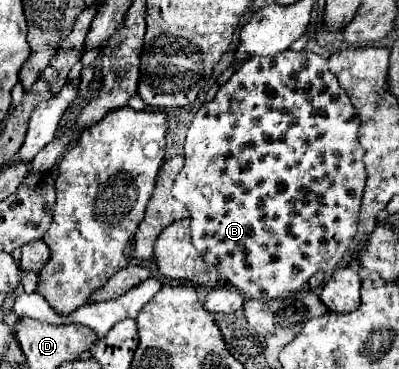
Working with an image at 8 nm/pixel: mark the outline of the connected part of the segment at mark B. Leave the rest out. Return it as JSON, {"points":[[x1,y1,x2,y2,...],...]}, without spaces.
{"points":[[288,50,288,52,282,52,280,56,272,56,272,58,246,60,230,76,230,80,224,86,220,86,214,100,202,104,202,108,196,112,194,122,188,128,186,142,184,142,184,160,186,162,172,186,172,196,176,200,180,200,190,212,190,236,192,236,192,244,200,252,200,256,208,264,216,266,228,284,232,284,244,296,256,298,260,302,268,302,268,300,286,296,290,292,296,292,318,270,324,270,324,272,336,270,338,264,350,252,350,244,352,244,352,238,354,238,356,226,358,226,360,200,362,200,362,192,366,186,366,170,364,170,364,162,362,162,364,148,356,140,358,128,360,128,360,120,358,120,356,108,352,108,344,88,340,88,336,76,328,70,328,64,324,58,320,58,312,52]]}

